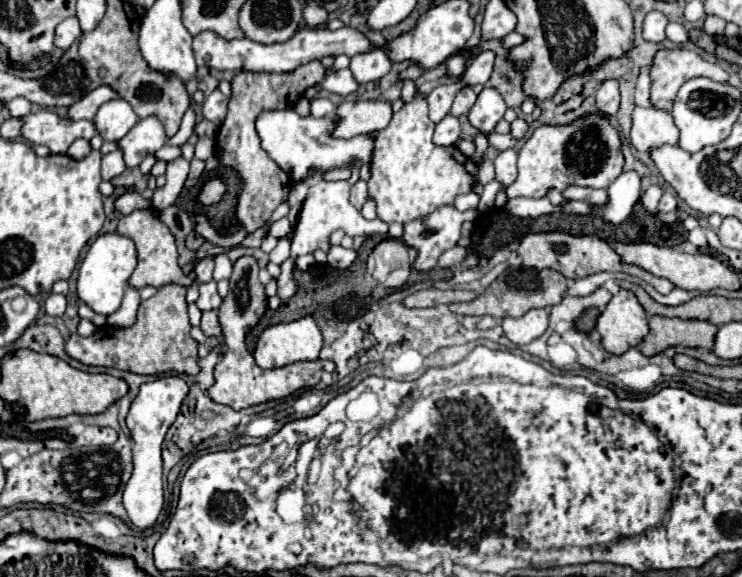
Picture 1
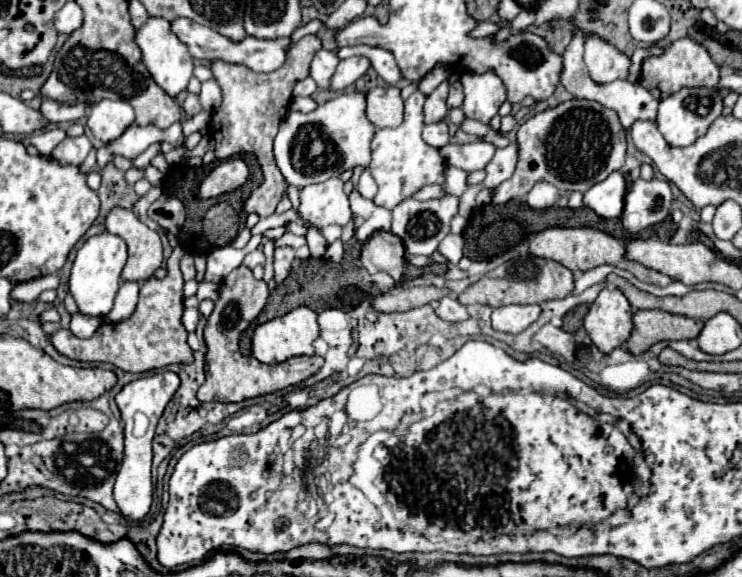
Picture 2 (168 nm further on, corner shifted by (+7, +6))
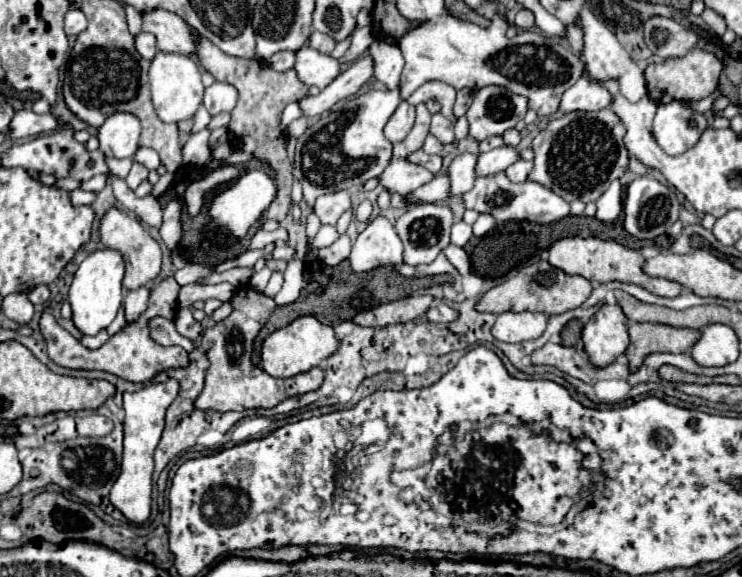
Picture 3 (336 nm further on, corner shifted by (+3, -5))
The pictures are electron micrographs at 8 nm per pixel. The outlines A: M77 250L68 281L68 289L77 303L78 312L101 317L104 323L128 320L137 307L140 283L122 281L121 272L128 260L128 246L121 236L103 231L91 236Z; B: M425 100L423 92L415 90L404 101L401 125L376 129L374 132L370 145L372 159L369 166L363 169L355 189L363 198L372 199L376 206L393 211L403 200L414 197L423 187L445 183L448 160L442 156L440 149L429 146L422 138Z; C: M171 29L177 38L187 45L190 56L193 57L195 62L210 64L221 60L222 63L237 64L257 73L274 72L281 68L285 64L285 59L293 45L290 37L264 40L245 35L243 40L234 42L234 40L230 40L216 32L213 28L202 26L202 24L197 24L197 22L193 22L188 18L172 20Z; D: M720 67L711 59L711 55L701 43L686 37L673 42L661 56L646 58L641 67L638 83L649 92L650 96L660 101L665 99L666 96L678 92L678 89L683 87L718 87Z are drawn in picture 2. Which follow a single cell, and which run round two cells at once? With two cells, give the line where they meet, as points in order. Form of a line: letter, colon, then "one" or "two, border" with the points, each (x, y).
A: two, border (122, 281), (114, 295), (111, 309), (102, 319)
B: two, border (368, 167), (377, 186), (377, 191), (372, 199)
C: one
D: one

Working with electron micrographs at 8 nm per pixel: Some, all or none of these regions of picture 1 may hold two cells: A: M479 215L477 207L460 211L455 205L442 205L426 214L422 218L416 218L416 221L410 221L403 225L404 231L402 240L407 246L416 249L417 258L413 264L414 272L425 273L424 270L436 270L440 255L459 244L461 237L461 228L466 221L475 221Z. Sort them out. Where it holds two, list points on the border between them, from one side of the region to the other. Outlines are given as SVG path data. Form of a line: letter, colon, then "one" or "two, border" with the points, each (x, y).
A: one

